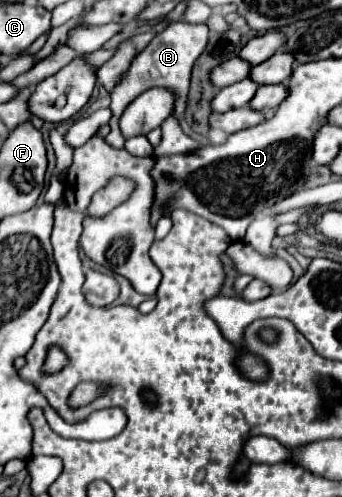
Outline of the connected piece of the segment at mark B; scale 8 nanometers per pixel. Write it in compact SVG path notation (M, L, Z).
M176 21L176 23L170 23L162 33L158 33L154 37L154 41L134 59L134 65L131 65L130 69L122 76L122 83L116 85L110 93L112 119L110 119L109 125L111 132L105 137L106 142L116 149L124 147L125 139L118 124L120 113L140 93L144 93L146 89L150 89L154 85L166 85L166 87L172 87L174 93L180 93L180 97L176 98L174 105L174 115L180 119L186 111L186 95L188 95L188 89L190 89L192 67L198 61L198 57L204 53L206 45L208 45L208 27L206 25L192 25L192 23L186 23L186 21Z

